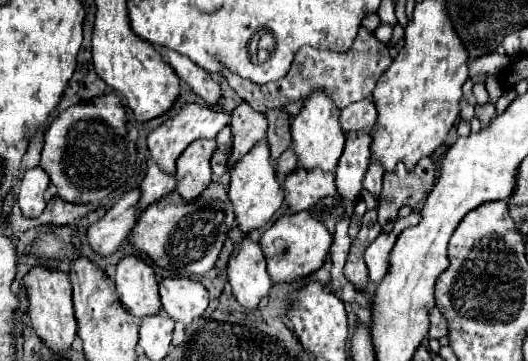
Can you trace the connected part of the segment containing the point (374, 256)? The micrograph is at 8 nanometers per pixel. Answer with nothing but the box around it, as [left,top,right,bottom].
[363,212,419,284]

